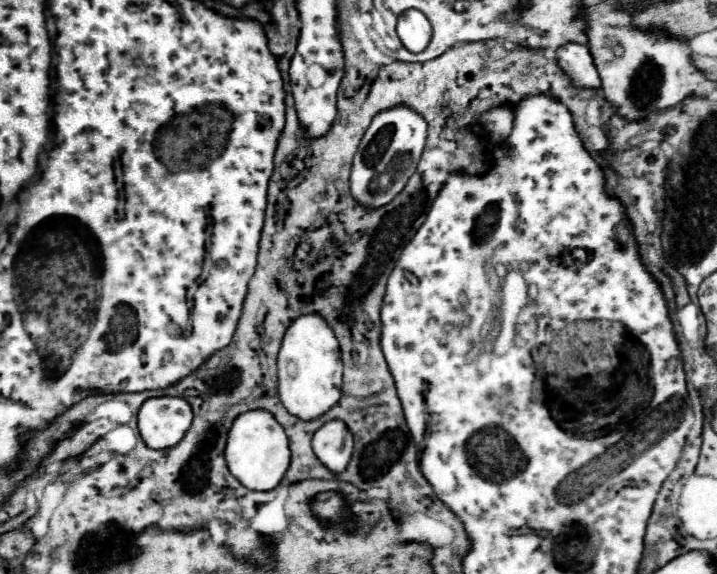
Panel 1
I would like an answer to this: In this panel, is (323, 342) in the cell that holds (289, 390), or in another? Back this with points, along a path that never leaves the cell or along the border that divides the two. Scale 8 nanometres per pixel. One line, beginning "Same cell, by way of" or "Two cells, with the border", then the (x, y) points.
Same cell, by way of (312, 367)

